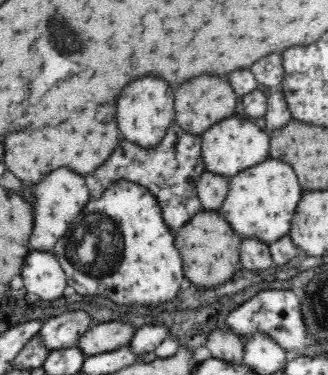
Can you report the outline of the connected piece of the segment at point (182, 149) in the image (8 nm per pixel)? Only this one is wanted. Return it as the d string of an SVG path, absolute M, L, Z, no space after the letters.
M175 120L168 124L164 138L155 147L146 148L122 136L114 152L100 166L96 166L90 174L86 174L85 181L90 196L91 198L98 198L106 186L110 186L114 180L122 180L122 178L141 184L160 203L166 225L172 231L180 229L204 209L195 190L196 180L205 168L201 142L200 134L186 132L177 125Z

